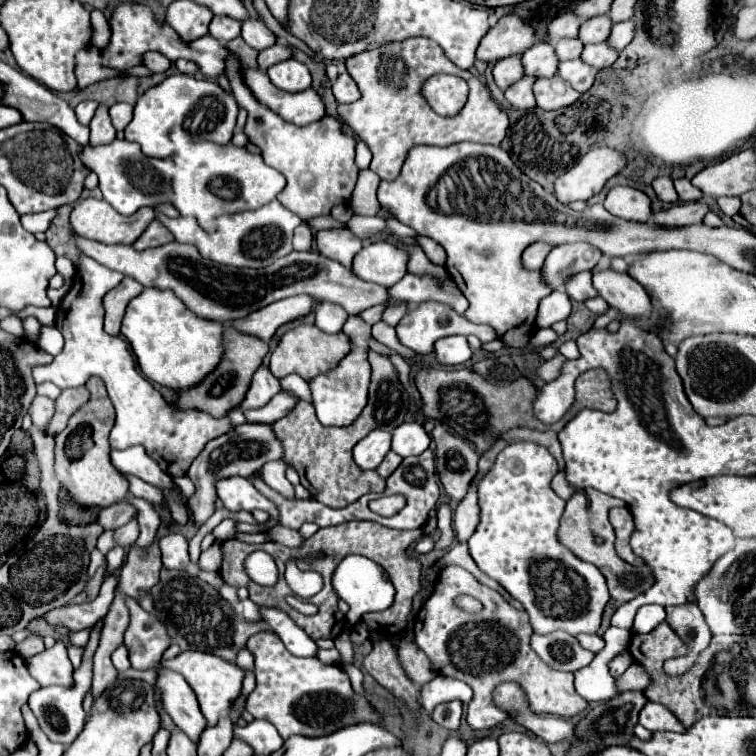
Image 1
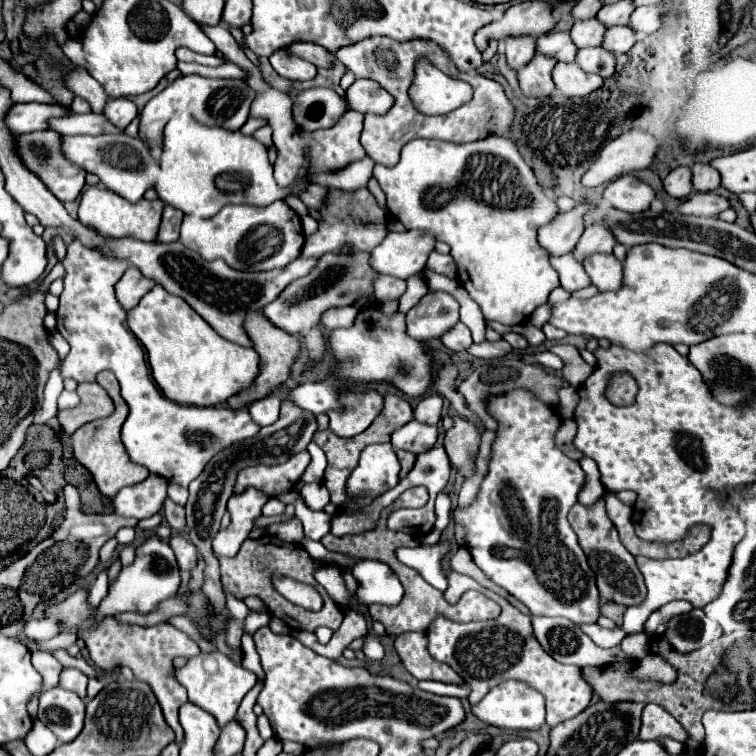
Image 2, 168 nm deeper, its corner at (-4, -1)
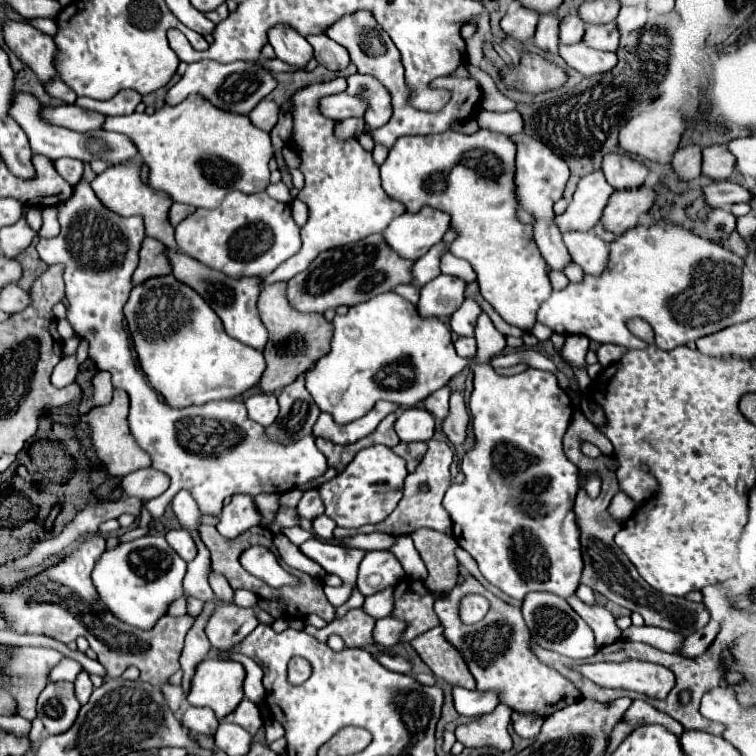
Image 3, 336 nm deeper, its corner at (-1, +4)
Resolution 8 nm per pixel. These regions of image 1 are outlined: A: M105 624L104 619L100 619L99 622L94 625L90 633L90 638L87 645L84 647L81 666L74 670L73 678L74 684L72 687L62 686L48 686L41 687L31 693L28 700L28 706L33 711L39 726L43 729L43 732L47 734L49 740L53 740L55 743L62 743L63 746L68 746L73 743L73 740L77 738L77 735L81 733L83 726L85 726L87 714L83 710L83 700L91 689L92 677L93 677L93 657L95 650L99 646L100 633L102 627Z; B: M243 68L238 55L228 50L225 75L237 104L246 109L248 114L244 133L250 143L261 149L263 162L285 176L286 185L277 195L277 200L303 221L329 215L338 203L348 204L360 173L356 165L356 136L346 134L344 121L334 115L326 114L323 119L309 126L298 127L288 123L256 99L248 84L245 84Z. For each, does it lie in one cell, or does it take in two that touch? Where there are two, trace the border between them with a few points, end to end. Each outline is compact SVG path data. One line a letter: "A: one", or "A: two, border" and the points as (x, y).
A: one
B: one

